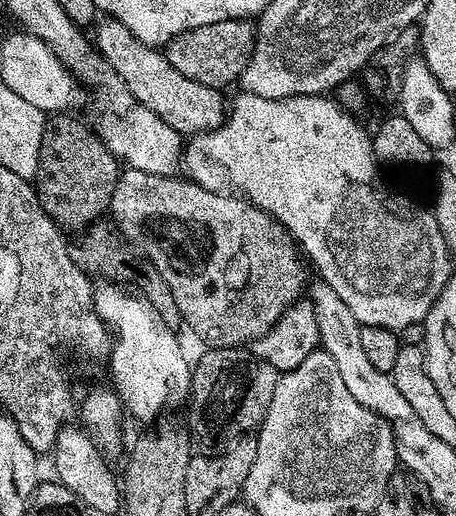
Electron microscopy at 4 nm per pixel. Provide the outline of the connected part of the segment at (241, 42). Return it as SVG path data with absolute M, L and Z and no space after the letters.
M223 19L173 35L166 44L166 54L170 65L182 73L182 77L207 87L225 89L239 80L252 56L255 43L256 32L248 19Z

